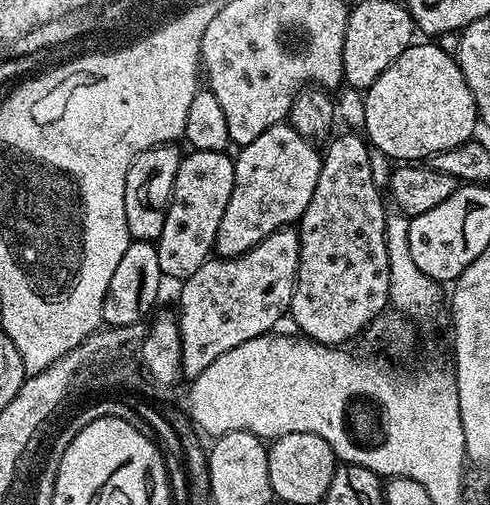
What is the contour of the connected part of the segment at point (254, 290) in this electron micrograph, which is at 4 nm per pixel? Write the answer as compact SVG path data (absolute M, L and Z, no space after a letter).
M294 226L279 227L265 241L261 241L244 255L232 259L212 257L207 259L188 279L182 280L179 291L179 336L181 337L181 375L184 380L196 379L221 353L245 345L257 337L274 332L275 327L290 312L295 278L299 268L299 233Z

